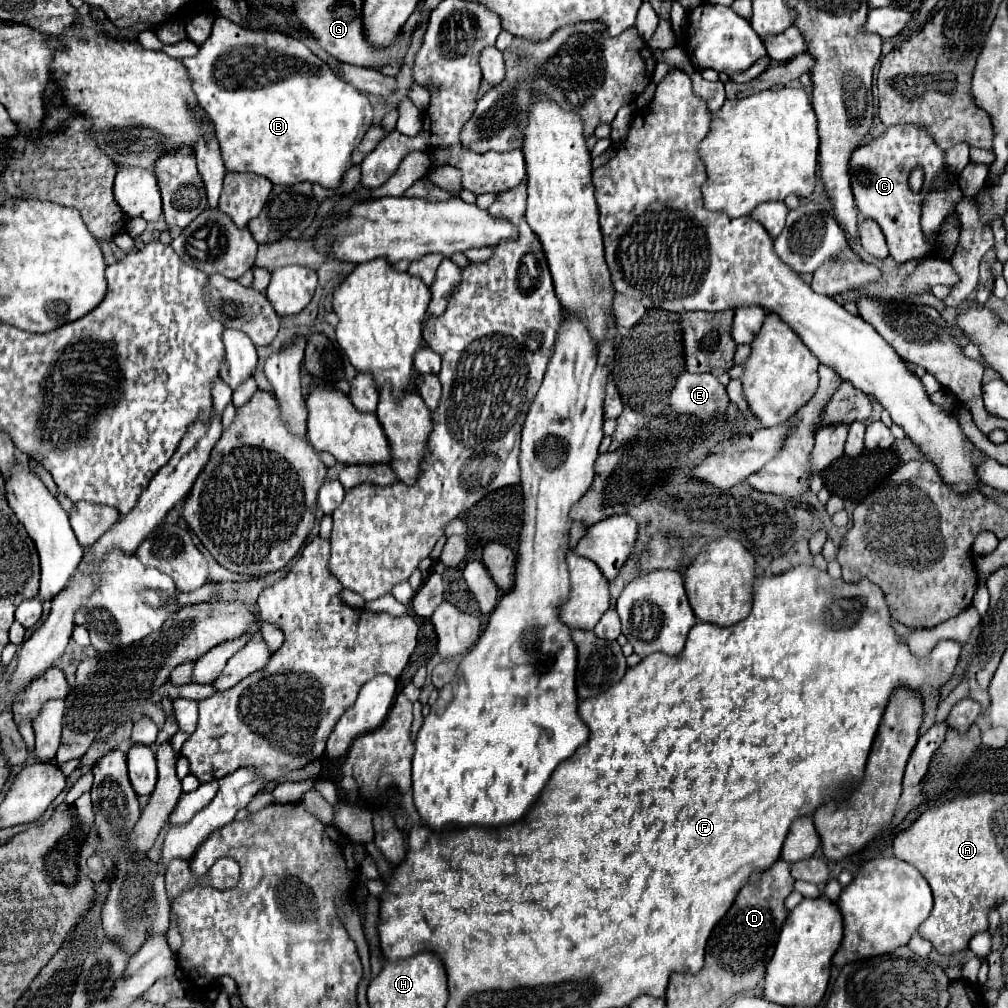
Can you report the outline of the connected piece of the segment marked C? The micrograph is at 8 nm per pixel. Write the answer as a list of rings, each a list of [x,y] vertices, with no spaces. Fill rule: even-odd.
[[[891,126],[869,142],[855,150],[851,158],[851,188],[863,218],[871,218],[881,226],[885,234],[889,254],[897,262],[921,260],[925,256],[935,256],[941,250],[939,238],[927,240],[921,230],[921,210],[923,202],[933,192],[947,192],[951,188],[951,176],[955,172],[947,166],[945,150],[935,142],[933,134],[925,126]],[[913,170],[923,170],[923,186],[919,192],[909,188],[909,176]]]

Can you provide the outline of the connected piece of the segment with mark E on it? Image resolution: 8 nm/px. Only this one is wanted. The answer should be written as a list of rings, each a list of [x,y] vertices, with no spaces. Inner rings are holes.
[[[685,372],[675,384],[669,404],[683,416],[695,416],[701,422],[709,422],[713,418],[725,416],[729,396],[717,376],[709,372]]]

